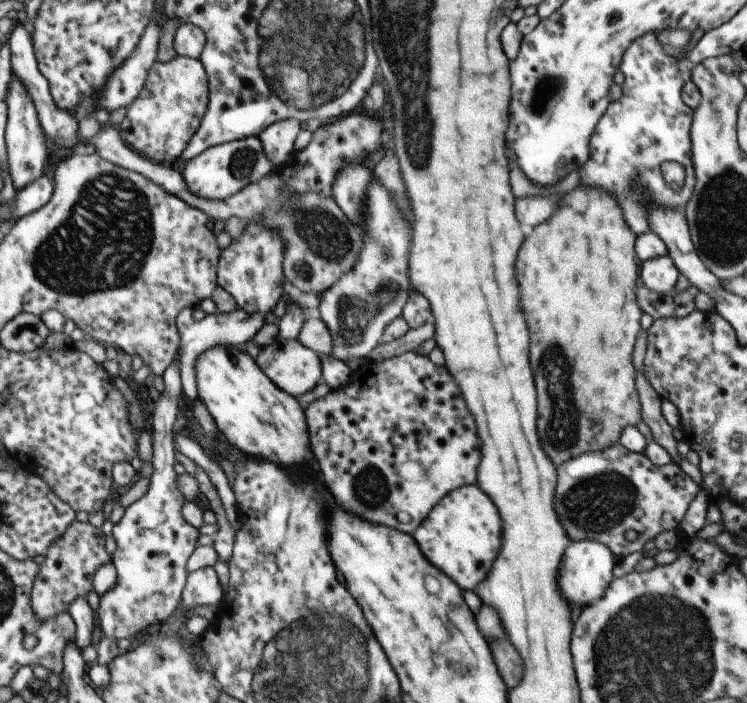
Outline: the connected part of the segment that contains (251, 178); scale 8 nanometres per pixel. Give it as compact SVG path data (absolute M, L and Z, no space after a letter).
M248 137L207 148L187 162L182 176L192 194L201 199L223 201L234 196L247 184L252 184L275 170L276 166L263 153L261 140L258 137Z

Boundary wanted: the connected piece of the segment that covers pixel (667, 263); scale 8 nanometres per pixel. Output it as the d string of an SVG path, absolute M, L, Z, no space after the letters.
M667 254L645 260L639 276L640 282L644 282L644 285L650 290L663 295L674 290L678 278L680 278L680 271Z

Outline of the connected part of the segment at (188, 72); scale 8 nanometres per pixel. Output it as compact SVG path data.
M176 55L168 63L156 61L149 70L145 87L128 106L125 119L118 124L123 141L136 152L156 163L170 164L181 158L190 139L206 114L209 82L200 59Z

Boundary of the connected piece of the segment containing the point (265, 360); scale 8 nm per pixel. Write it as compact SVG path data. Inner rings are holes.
M279 336L270 346L260 348L255 362L279 389L293 397L312 391L322 376L320 358L313 350L306 348L298 340L284 340Z

